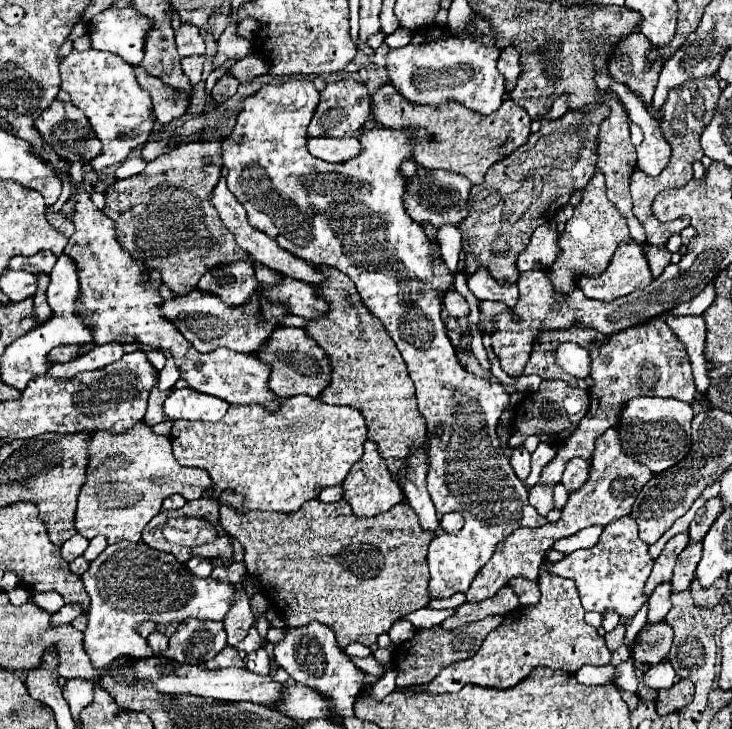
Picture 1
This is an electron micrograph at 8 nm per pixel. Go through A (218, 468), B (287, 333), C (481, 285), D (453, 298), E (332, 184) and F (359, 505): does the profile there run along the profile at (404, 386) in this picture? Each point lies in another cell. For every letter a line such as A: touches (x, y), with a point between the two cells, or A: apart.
A: touches (351, 407)
B: touches (324, 356)
C: apart
D: apart
E: touches (390, 338)
F: touches (382, 459)

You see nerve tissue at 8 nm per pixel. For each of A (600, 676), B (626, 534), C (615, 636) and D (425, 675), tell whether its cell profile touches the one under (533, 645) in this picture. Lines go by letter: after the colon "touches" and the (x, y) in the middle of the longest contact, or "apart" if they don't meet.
A: touches (591, 664)
B: touches (569, 579)
C: touches (606, 645)
D: touches (461, 660)

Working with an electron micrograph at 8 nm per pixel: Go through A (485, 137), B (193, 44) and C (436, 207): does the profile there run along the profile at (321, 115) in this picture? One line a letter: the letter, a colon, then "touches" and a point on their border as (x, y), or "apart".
A: touches (370, 107)
B: apart
C: apart

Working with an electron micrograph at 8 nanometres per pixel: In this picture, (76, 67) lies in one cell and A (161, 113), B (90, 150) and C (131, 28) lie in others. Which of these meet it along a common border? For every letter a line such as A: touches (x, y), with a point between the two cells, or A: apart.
A: touches (145, 91)
B: touches (92, 129)
C: touches (114, 54)

